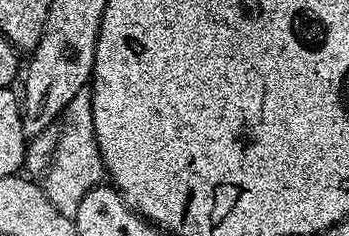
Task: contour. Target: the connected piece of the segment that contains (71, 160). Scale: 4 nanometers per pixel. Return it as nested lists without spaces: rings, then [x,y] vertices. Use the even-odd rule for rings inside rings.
[[[89,85],[81,87],[76,97],[65,108],[62,115],[63,122],[60,136],[58,140],[56,139],[54,155],[51,156],[51,162],[44,174],[44,187],[49,200],[58,211],[65,217],[73,219],[84,195],[97,187],[105,175],[102,155],[95,138],[95,126],[92,122],[92,94]]]

